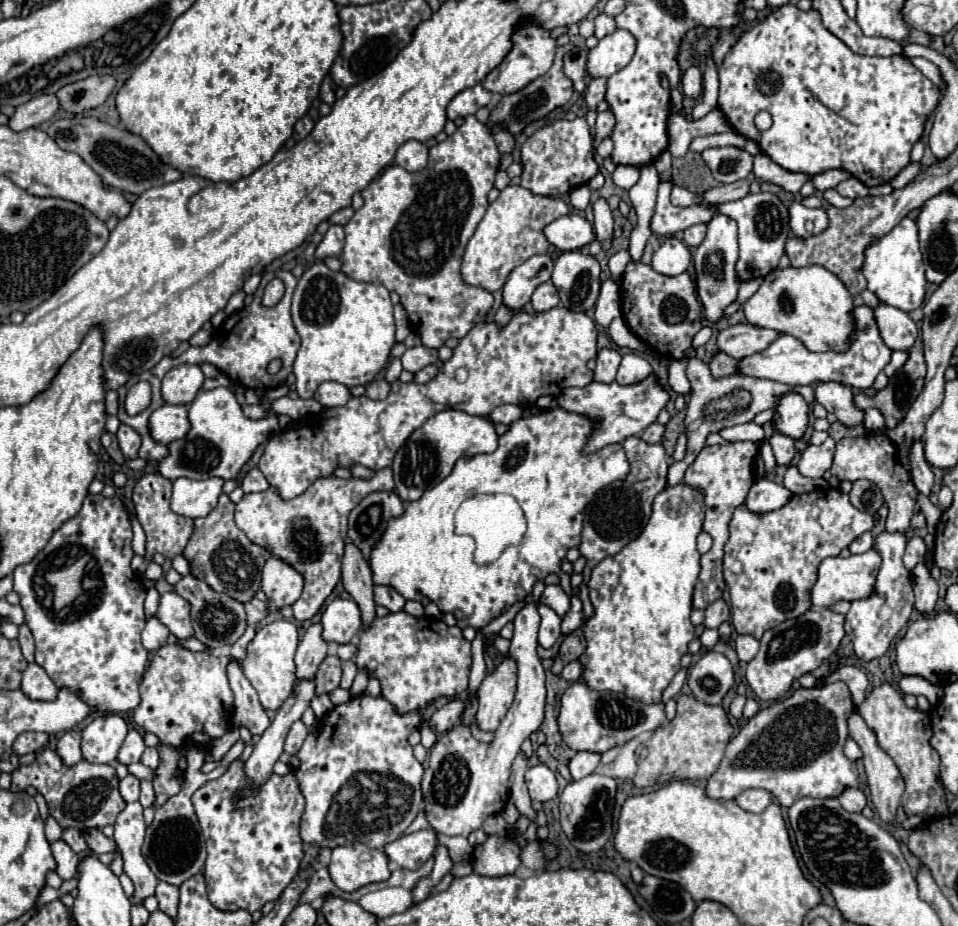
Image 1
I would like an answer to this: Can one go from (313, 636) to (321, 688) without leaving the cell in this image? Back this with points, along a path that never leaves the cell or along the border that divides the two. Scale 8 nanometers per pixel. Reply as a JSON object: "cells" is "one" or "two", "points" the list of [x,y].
{"cells":"two","points":[[315,677],[316,672],[320,667],[320,664],[322,664],[322,662],[327,658],[327,655],[329,653]]}

